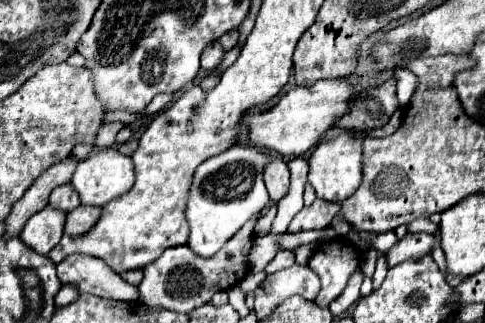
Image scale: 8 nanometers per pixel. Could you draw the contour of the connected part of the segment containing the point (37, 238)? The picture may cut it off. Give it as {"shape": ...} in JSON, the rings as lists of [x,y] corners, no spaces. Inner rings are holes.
{"shape":[[[46,206],[44,210],[34,214],[24,224],[24,228],[20,232],[20,238],[32,250],[46,256],[60,242],[62,230],[64,230],[64,220],[66,220],[66,212],[60,212],[58,208]]]}

